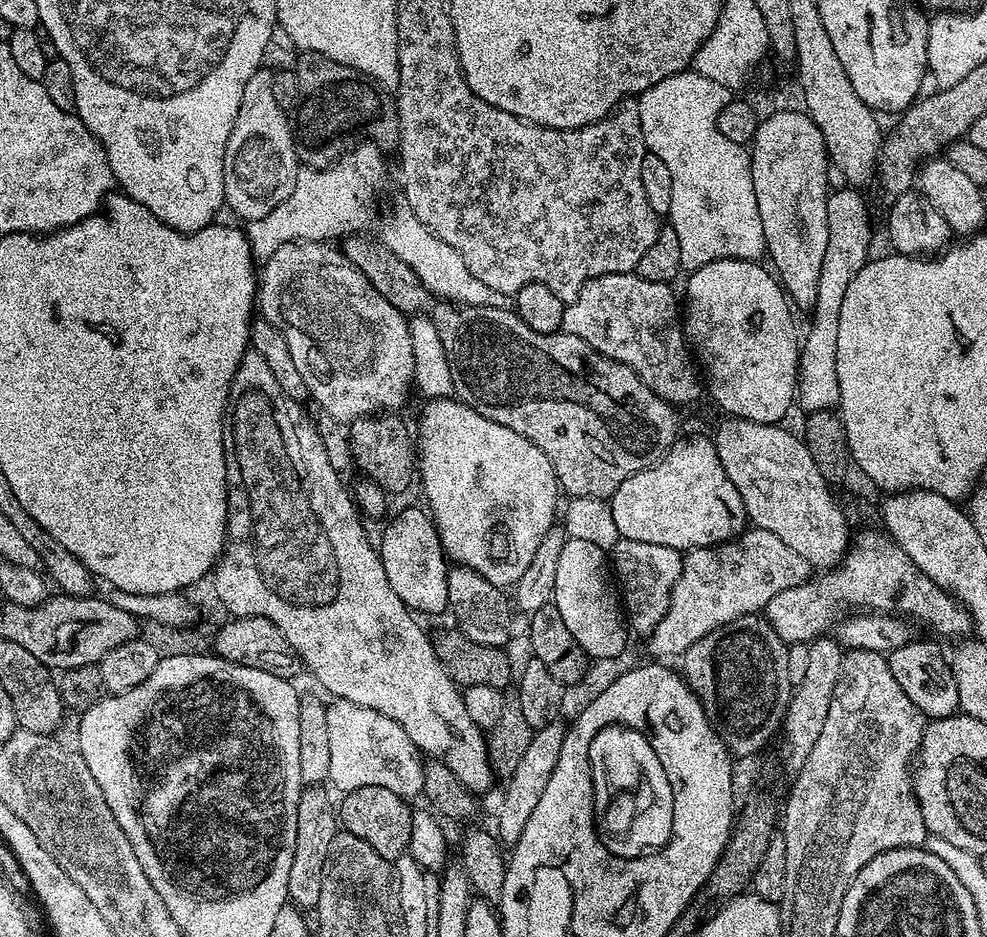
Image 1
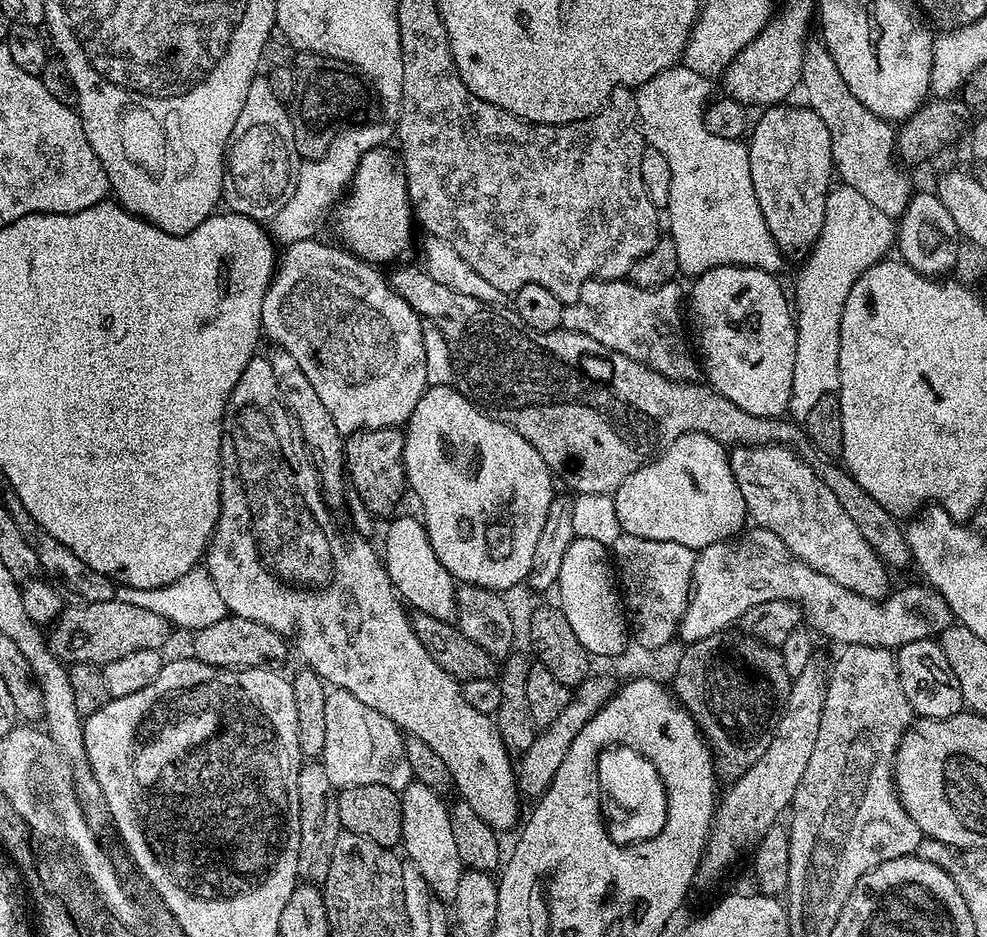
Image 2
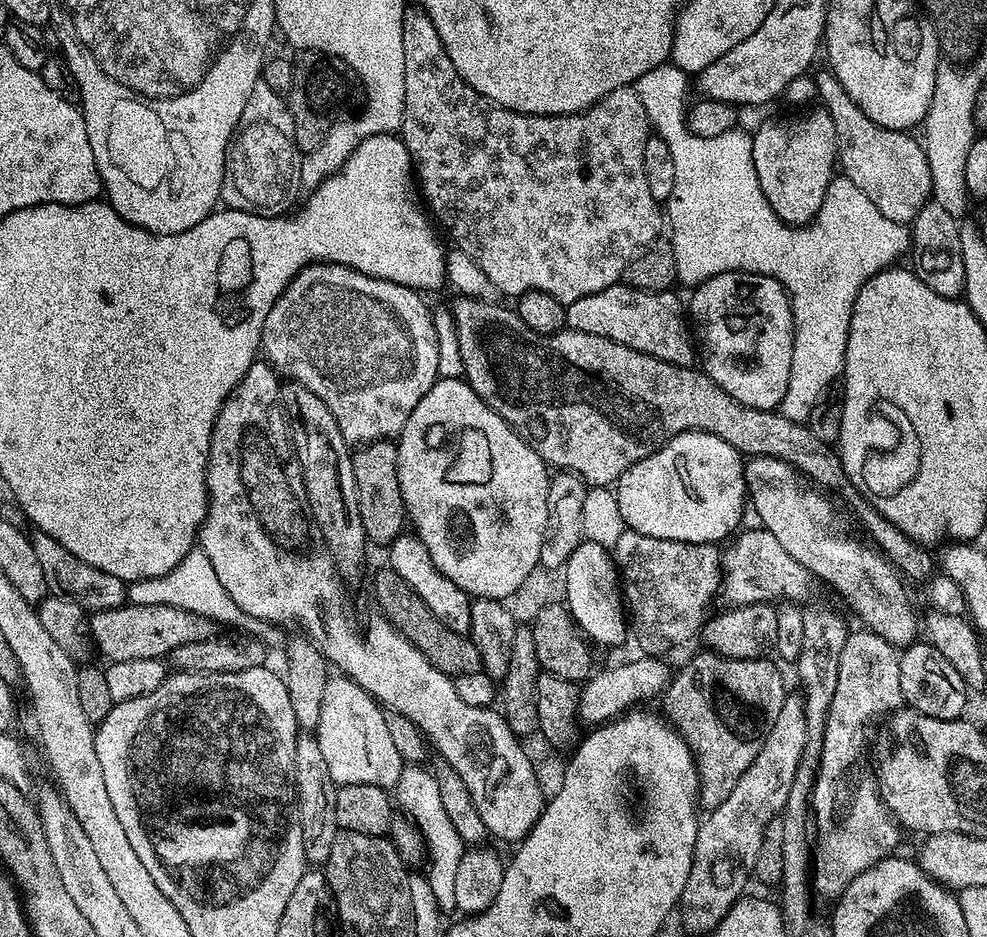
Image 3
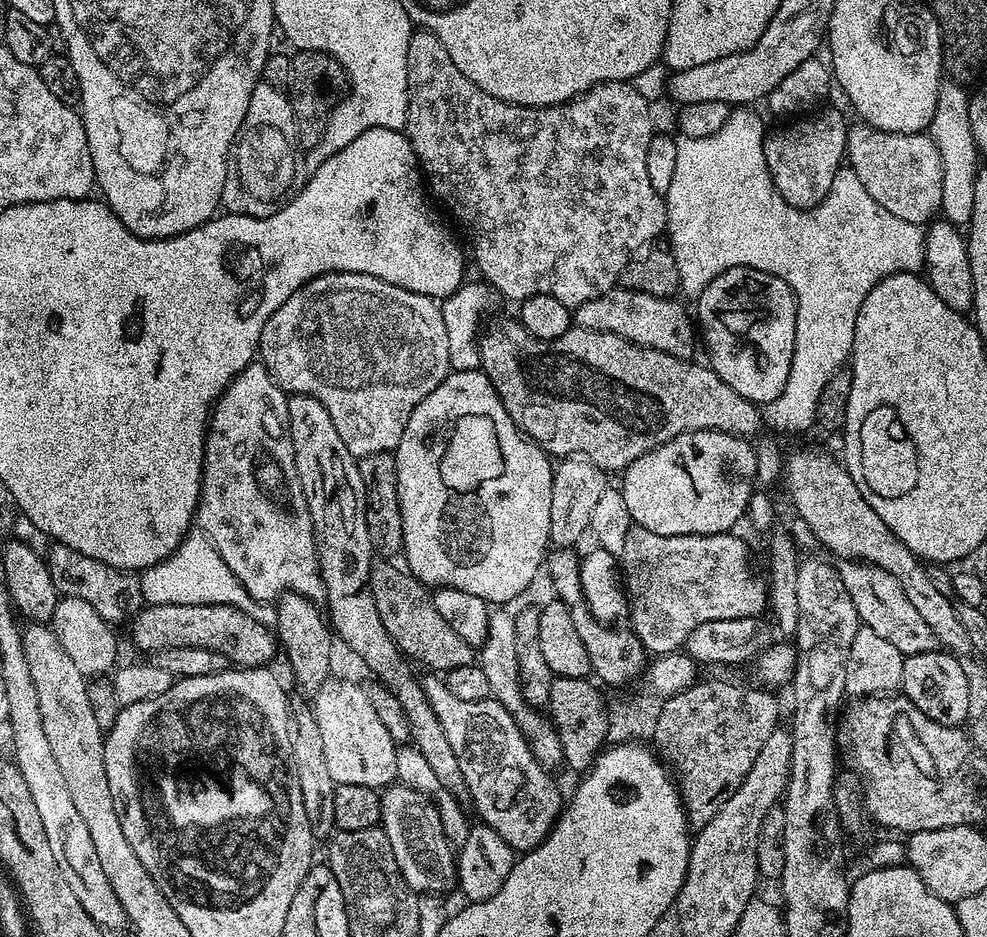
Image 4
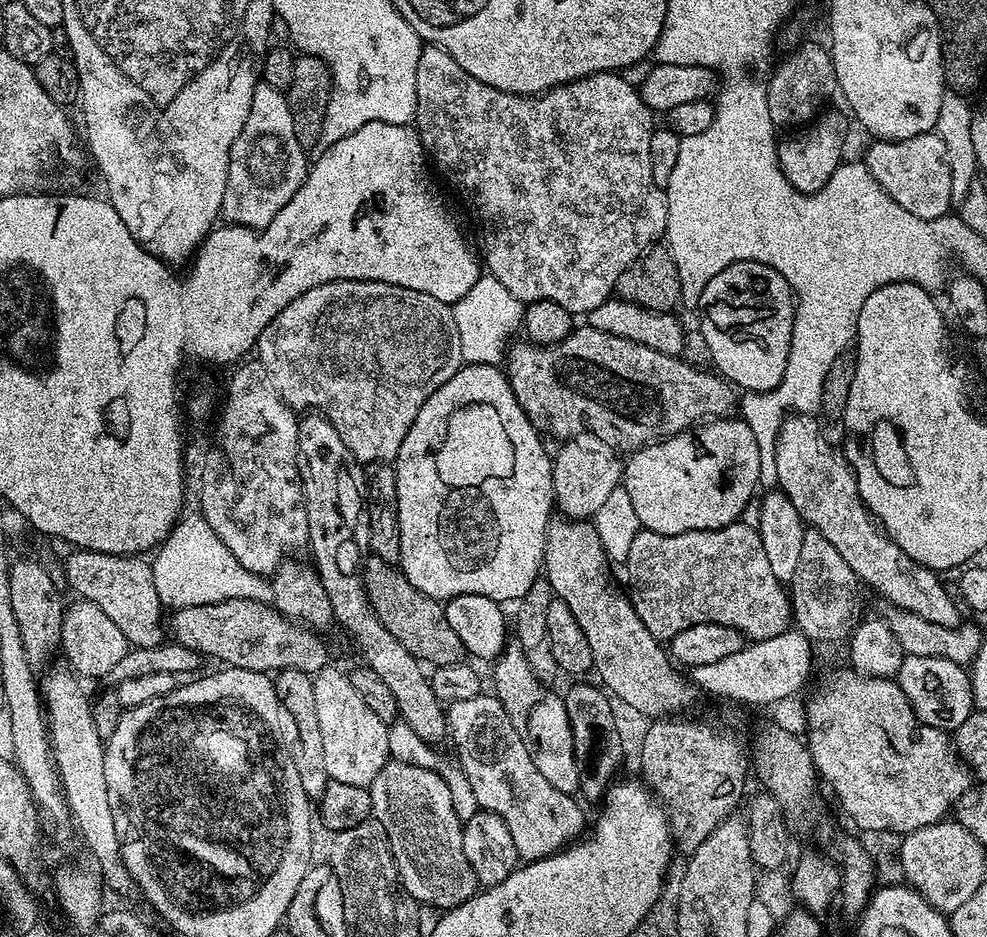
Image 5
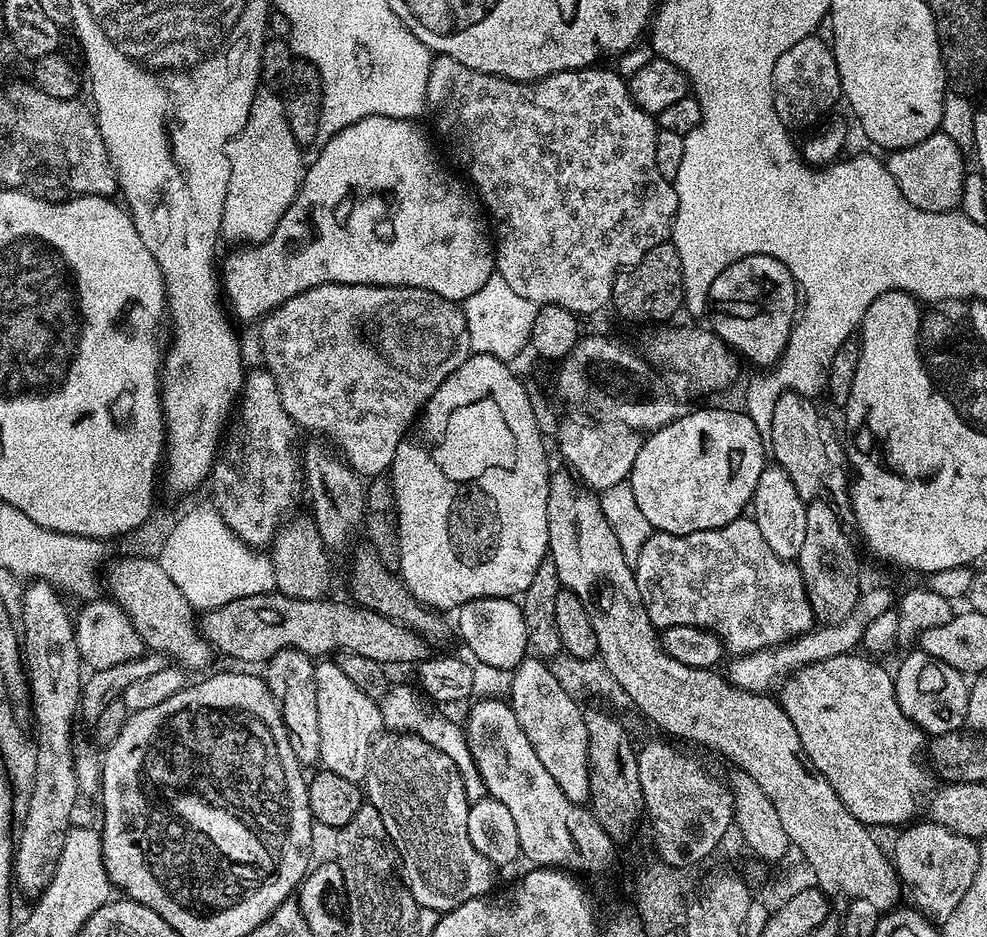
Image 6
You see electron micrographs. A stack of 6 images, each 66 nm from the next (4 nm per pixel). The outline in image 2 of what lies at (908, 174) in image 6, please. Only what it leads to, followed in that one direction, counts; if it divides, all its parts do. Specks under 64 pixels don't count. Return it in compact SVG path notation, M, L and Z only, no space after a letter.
M809 39L808 48L802 58L800 83L802 92L808 95L807 107L812 108L814 114L818 114L822 122L826 122L826 130L830 130L830 150L835 175L843 183L858 190L862 198L870 201L870 206L878 206L882 214L899 218L912 200L914 187L912 188L898 159L897 129L889 121L878 118L873 112L866 110L866 106L862 106L862 102L858 102L854 94L850 94L850 86L846 86L834 58L830 58L823 39Z

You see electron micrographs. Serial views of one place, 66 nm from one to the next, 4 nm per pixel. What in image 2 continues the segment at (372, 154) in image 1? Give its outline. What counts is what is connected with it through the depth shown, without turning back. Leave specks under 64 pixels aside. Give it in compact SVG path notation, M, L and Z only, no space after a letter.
M360 124L357 128L348 128L344 133L333 135L332 145L316 160L303 161L296 175L294 194L286 198L286 206L270 221L270 232L281 245L287 246L299 240L310 240L317 235L320 223L329 219L338 201L349 191L358 162L371 148L379 148L388 139L393 139L394 128L389 124Z

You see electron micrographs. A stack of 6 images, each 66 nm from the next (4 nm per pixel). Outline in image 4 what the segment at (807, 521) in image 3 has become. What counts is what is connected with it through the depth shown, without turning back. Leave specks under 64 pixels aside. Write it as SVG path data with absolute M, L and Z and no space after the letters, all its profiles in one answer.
M844 560L838 571L842 578L842 586L850 594L850 602L854 602L854 610L858 610L858 618L863 627L874 630L878 638L886 638L903 656L926 654L937 651L938 641L932 633L932 627L918 614L914 602L903 593L898 580L877 565L860 563L857 560Z

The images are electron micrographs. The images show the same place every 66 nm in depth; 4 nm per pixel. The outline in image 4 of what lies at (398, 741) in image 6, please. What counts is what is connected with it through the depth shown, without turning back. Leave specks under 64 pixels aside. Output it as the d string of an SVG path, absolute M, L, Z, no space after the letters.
M393 782L380 792L380 824L386 838L390 838L390 850L394 850L394 858L398 862L398 870L402 870L402 878L417 894L445 894L457 887L456 874L457 853L454 845L444 832L440 815L435 803L423 792L414 790L410 786Z

